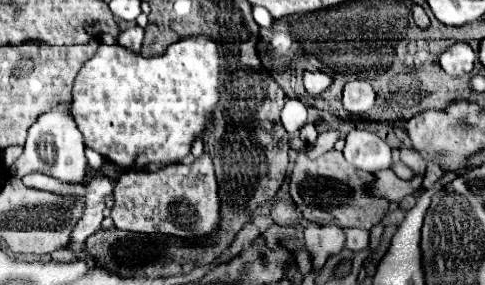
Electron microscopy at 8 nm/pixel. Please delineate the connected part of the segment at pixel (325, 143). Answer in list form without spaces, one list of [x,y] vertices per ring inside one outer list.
[[[325,130],[325,132],[321,132],[319,138],[317,138],[317,142],[307,148],[309,158],[317,158],[317,156],[333,150],[333,144],[335,144],[339,138],[343,138],[343,134],[341,134],[339,130]]]

